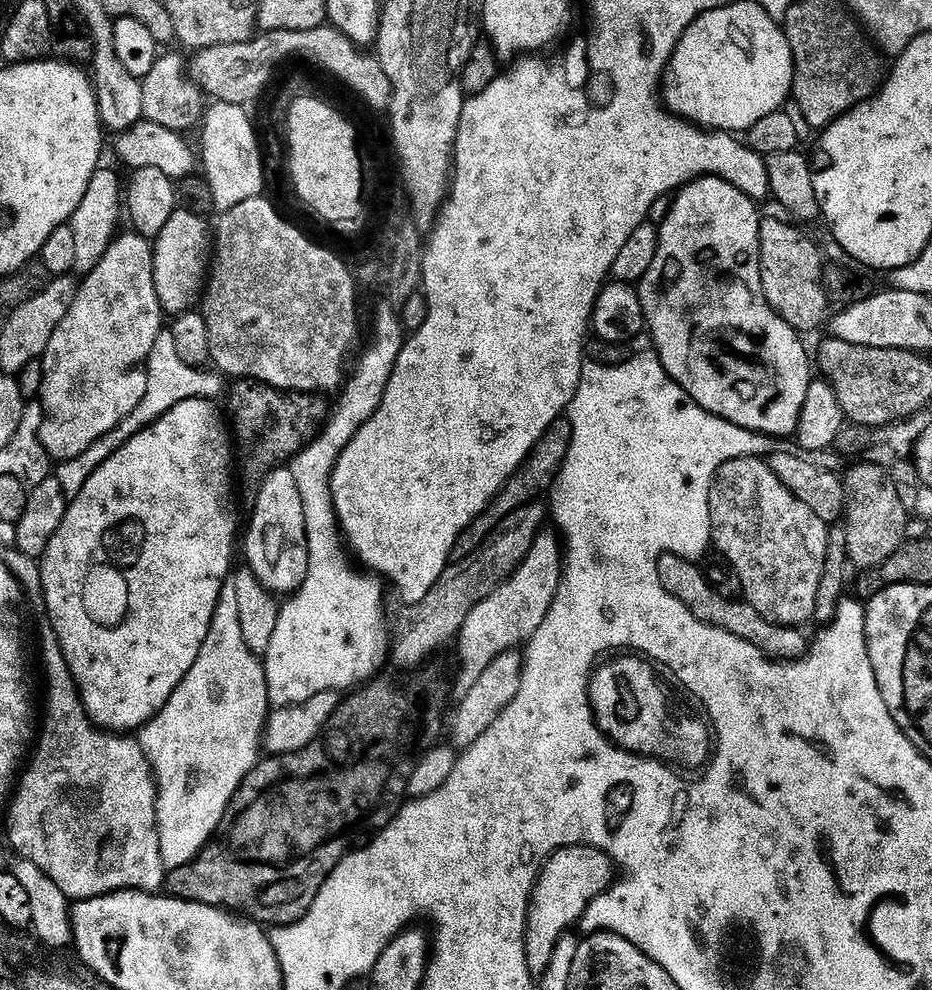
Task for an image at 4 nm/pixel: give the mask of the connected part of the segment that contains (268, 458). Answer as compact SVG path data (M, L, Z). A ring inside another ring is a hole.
M241 379L240 384L232 392L232 412L230 408L230 424L234 429L234 440L238 445L238 456L244 459L244 472L255 482L263 481L275 468L287 465L304 448L316 439L322 425L330 415L330 408L324 405L325 397L310 392L281 392L271 388L269 384L261 384Z

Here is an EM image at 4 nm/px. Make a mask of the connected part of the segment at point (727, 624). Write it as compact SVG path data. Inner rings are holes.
M666 555L660 557L660 577L671 596L676 596L690 609L702 622L706 622L715 628L721 628L758 645L768 656L781 660L798 660L808 655L810 651L810 639L800 626L779 624L777 620L771 620L765 616L755 604L745 602L743 599L731 600L723 596L710 581L704 577L699 563L686 560L682 556Z

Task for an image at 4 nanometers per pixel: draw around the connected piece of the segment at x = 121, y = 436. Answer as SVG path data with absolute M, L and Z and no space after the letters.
M165 330L160 333L158 342L155 344L154 350L148 356L146 361L148 367L148 386L146 397L142 398L142 402L133 410L130 415L124 419L119 426L104 435L98 443L96 443L90 450L84 453L82 457L82 464L85 464L88 470L97 468L102 462L106 461L122 446L136 436L142 429L146 429L154 421L158 421L166 413L176 405L180 405L182 401L195 399L217 399L223 392L227 381L225 377L216 370L209 370L188 365L176 344L173 331Z

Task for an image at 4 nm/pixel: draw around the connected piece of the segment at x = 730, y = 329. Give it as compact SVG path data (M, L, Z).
M701 176L700 179L685 184L679 192L675 193L672 209L668 212L668 217L664 220L664 225L659 225L660 246L658 254L654 258L654 266L650 266L648 275L639 281L638 291L640 301L644 307L644 319L649 333L653 332L652 340L656 344L664 347L662 359L664 368L670 373L672 378L683 386L692 395L692 400L698 402L710 414L722 416L730 421L750 430L751 432L761 432L763 436L779 438L788 436L797 431L800 426L800 418L804 414L809 392L813 391L812 368L814 372L814 360L808 357L808 352L804 349L801 333L793 328L789 321L780 316L779 311L769 303L764 289L764 267L762 263L762 251L760 241L760 226L762 215L758 209L757 201L753 200L741 188L735 188L730 182L721 180L718 176Z

